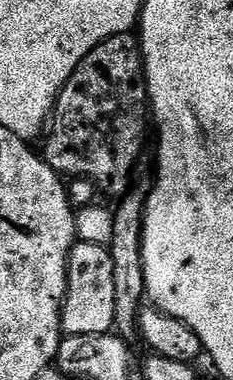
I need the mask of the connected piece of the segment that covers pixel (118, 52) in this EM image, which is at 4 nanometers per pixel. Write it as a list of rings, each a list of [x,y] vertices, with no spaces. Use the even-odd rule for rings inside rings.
[[[133,32],[121,33],[97,45],[82,60],[80,67],[76,67],[72,79],[68,79],[68,83],[60,91],[57,101],[54,102],[52,124],[45,138],[46,162],[67,178],[91,177],[92,180],[99,181],[108,192],[125,194],[131,188],[130,172],[137,167],[138,160],[142,157],[142,148],[146,145],[146,121],[148,125],[146,68],[142,62],[142,43]]]

